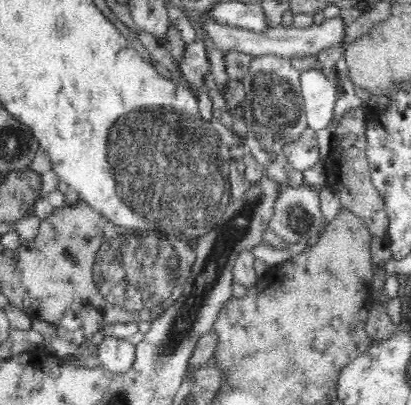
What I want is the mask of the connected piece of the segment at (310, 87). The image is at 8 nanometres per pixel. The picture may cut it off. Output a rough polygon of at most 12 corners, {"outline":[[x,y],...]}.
{"outline":[[321,68],[300,73],[307,127],[321,132],[339,100]]}

